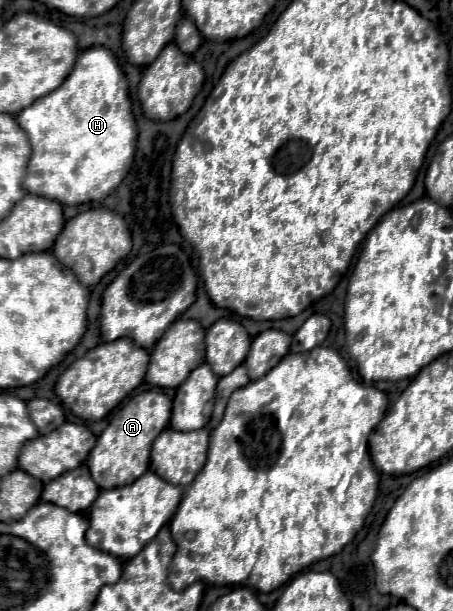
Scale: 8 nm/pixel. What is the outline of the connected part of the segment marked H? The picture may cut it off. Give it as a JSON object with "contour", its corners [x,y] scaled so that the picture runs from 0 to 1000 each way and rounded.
{"contour":[[[238,77],[185,80],[172,90],[163,113],[146,126],[146,133],[102,159],[88,159],[66,175],[49,178],[35,188],[35,198],[57,214],[71,237],[62,286],[53,293],[53,309],[71,319],[88,319],[141,336],[221,329],[256,313],[296,264],[305,214],[283,159],[283,133]]]}

